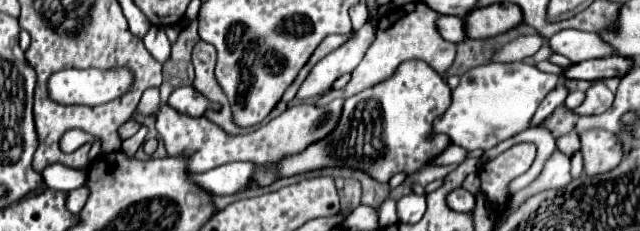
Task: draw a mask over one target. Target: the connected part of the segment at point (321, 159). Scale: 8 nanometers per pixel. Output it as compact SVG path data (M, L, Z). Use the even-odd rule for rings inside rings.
M407 60L389 80L347 98L337 128L305 152L283 158L279 162L279 176L287 178L325 166L355 166L377 182L389 182L397 172L413 174L449 146L451 140L447 136L429 140L433 120L441 116L449 104L451 90L441 74L433 72L429 64L421 64L421 60Z

